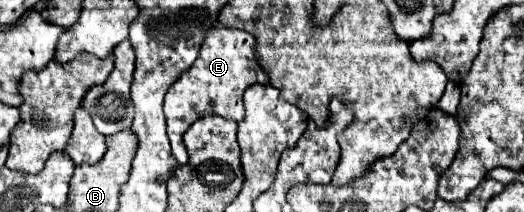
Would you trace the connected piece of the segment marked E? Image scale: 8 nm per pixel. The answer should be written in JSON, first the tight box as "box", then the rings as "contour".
{"box":[164,26,268,164],"contour":[[[214,26],[200,48],[200,54],[190,70],[186,70],[176,84],[166,94],[164,102],[164,114],[168,124],[168,138],[172,144],[172,154],[176,156],[178,164],[188,162],[186,146],[182,144],[182,136],[194,120],[206,116],[206,114],[218,114],[224,118],[232,118],[234,122],[244,120],[244,102],[242,94],[248,86],[256,82],[268,82],[266,72],[258,64],[256,58],[256,40],[246,30],[226,28],[226,26]]]}

